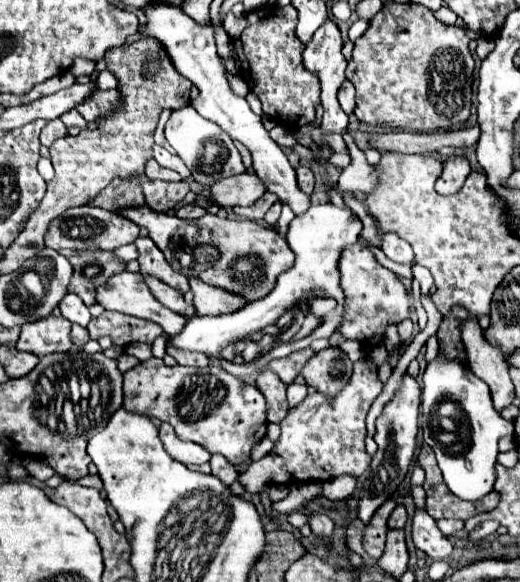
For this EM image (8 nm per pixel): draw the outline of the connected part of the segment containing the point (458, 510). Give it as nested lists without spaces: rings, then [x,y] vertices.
[[[425,444],[419,450],[417,462],[425,470],[425,482],[423,482],[423,488],[427,492],[425,508],[427,508],[429,516],[433,516],[435,520],[441,520],[441,518],[467,520],[475,514],[493,510],[499,504],[499,494],[495,490],[477,502],[465,502],[465,500],[459,500],[459,496],[451,496],[451,492],[447,492],[447,486],[443,484],[443,476],[439,476],[439,466],[435,464],[435,454]]]

